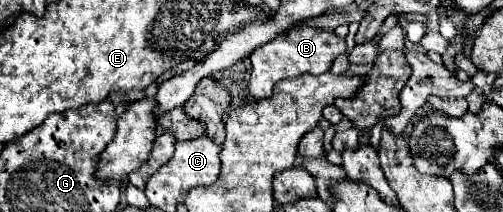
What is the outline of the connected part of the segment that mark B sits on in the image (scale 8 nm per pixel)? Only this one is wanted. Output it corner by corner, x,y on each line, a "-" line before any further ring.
291,28
285,34
279,34
277,38
269,40
267,44
255,48
249,56
251,60
251,78
249,78
249,94
255,100
269,98
273,92
273,86
279,80
285,78
297,78
301,74
323,74
329,70
331,62
345,52
345,40
337,38
329,30
319,30
319,28

